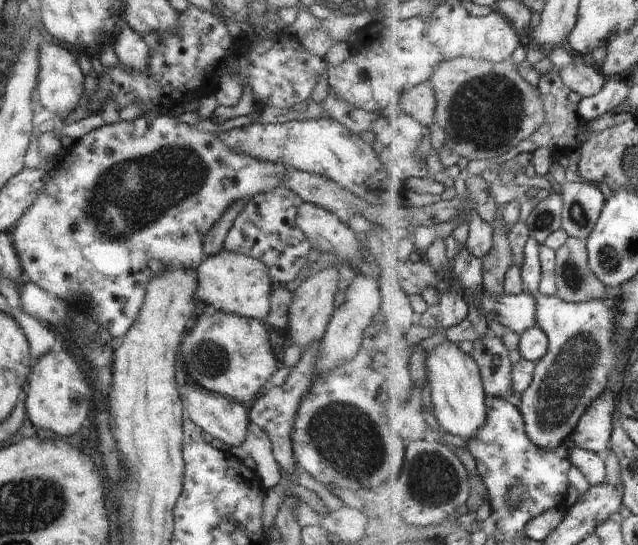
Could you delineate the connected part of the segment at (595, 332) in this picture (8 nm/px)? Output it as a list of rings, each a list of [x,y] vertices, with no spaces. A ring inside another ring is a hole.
[[[610,289],[608,300],[591,300],[575,303],[562,300],[558,295],[538,296],[538,325],[548,334],[550,347],[548,354],[538,362],[538,368],[534,382],[525,394],[522,395],[518,406],[522,416],[526,420],[526,432],[528,436],[544,450],[556,450],[562,444],[569,444],[582,417],[594,405],[594,402],[610,388],[608,384],[614,384],[617,379],[618,364],[622,358],[622,350],[618,348],[620,336],[618,336],[618,291]]]

